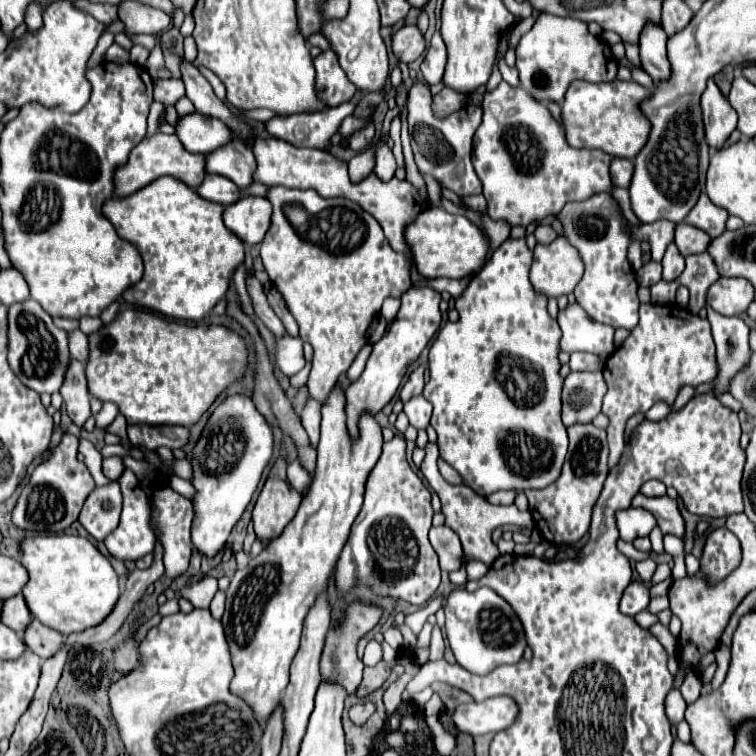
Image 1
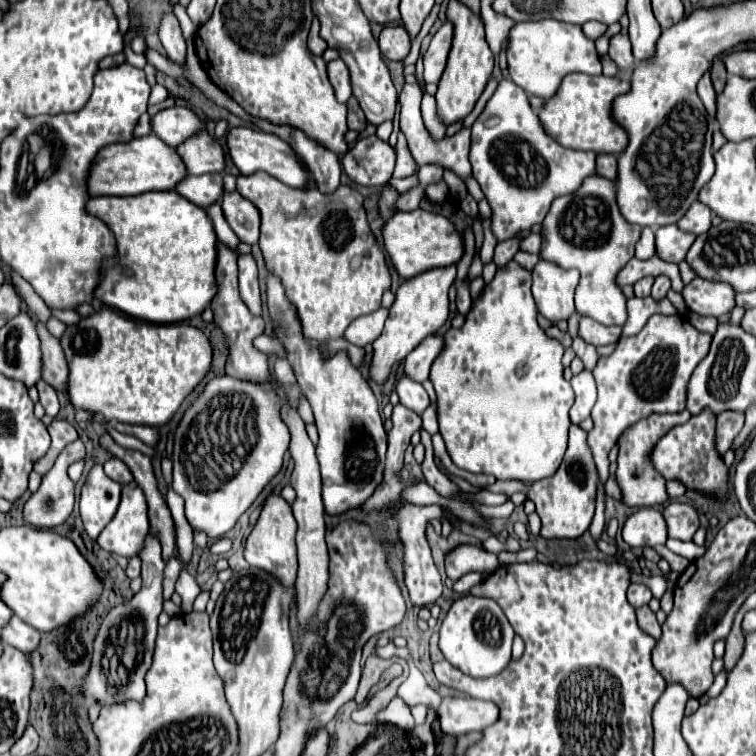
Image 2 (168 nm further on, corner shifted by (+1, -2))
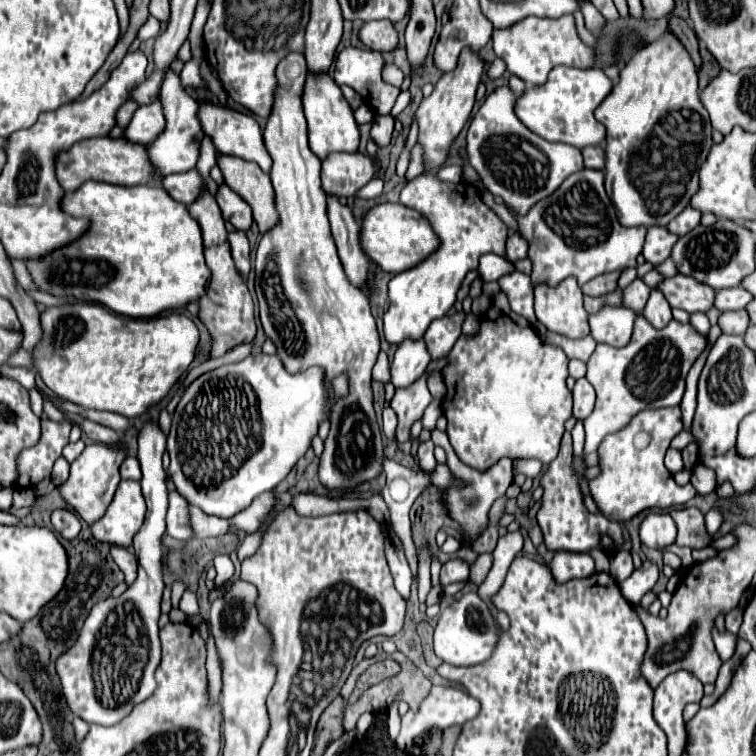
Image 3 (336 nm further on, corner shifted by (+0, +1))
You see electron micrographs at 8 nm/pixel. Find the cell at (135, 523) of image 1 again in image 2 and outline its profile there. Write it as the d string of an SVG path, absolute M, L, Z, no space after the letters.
M131 481L123 485L119 509L113 521L99 535L97 543L113 555L135 557L141 553L147 533L149 533L147 503L139 485Z

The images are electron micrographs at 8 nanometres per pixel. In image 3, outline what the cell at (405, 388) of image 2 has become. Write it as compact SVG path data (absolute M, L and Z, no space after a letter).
M406 338L406 342L400 342L396 348L394 360L392 360L392 384L396 388L410 386L416 378L420 378L430 364L430 352L426 350L424 338L412 340Z

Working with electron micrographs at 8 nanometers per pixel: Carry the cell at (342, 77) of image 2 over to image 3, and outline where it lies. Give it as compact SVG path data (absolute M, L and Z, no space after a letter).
M348 46L336 56L334 80L338 86L348 84L354 88L374 114L390 114L400 90L382 82L382 66L384 58L380 52Z

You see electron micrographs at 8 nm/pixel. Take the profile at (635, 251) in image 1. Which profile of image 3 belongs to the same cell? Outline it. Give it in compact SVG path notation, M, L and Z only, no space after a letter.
M500 86L496 88L480 106L480 110L474 114L470 128L468 128L468 160L470 166L478 172L478 176L482 178L484 186L494 194L500 196L506 206L510 206L514 212L518 214L526 214L534 202L540 202L542 198L550 196L570 174L578 172L584 168L582 164L582 152L570 144L562 144L562 142L548 142L544 138L540 138L538 134L534 134L532 130L528 130L514 114L514 94L508 86Z

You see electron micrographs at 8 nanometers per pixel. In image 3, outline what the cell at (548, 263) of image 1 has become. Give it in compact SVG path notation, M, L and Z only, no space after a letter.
M566 278L560 286L534 288L536 318L546 330L566 338L588 336L588 312L582 304L582 290L574 278Z

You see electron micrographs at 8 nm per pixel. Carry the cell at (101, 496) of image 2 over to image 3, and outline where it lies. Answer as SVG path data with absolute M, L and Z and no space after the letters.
M90 444L84 448L84 452L70 464L70 478L60 486L60 496L74 508L74 512L84 518L88 524L102 518L108 504L112 502L112 496L116 492L116 486L120 482L120 464L126 458L126 448L114 448L106 444Z

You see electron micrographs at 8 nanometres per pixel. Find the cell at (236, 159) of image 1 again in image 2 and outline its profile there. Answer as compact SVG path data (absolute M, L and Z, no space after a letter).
M205 133L191 137L177 147L177 153L187 165L189 175L203 173L223 173L225 171L225 151L223 147Z

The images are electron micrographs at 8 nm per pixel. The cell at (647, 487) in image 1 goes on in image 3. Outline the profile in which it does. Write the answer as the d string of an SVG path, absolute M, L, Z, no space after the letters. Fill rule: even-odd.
M656 408L638 412L632 422L606 436L598 448L598 466L600 474L588 482L590 494L602 516L614 522L626 522L636 514L652 508L672 508L682 506L696 496L696 488L692 484L678 486L672 474L664 466L664 454L670 446L670 440L682 430L680 408ZM646 438L644 444L638 440Z

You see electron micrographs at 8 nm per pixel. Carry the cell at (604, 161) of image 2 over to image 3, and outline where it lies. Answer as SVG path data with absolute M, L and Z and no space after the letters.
M588 146L582 150L584 156L584 168L604 168L604 148L602 146Z

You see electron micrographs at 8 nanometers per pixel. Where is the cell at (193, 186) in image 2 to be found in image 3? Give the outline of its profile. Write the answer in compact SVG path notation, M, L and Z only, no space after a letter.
M190 170L190 172L170 174L170 176L162 178L162 188L174 200L190 206L198 198L198 194L204 190L204 182L202 182L202 176L198 174L198 170Z

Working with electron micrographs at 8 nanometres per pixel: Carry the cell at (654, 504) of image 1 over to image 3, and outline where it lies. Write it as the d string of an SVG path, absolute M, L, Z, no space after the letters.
M682 508L682 510L672 510L670 516L674 518L678 526L678 546L688 546L688 548L706 548L712 544L712 536L708 534L704 526L704 514L698 508Z

